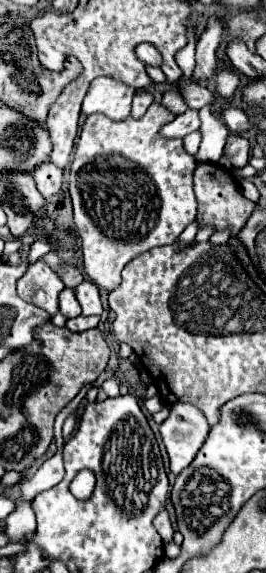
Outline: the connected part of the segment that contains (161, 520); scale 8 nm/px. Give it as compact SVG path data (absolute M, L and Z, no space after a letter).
M160 510L158 514L156 514L156 518L154 518L154 526L156 526L156 530L160 532L160 536L162 536L162 540L172 540L172 536L174 536L174 528L172 528L172 524L170 524L170 518L168 518L168 512L166 510Z

